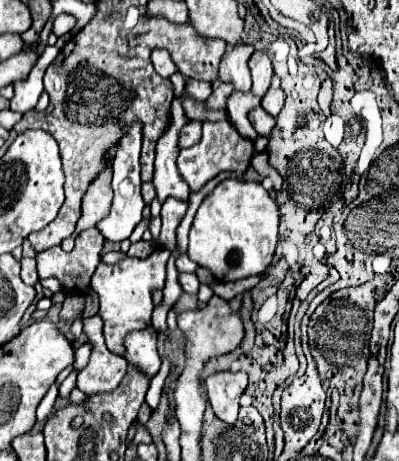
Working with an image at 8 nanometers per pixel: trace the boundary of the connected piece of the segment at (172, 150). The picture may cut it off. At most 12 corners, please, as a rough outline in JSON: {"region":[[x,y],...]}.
{"region":[[172,103],[172,123],[156,145],[154,187],[164,203],[168,197],[188,199],[182,181],[178,133],[188,119],[182,105]]}

